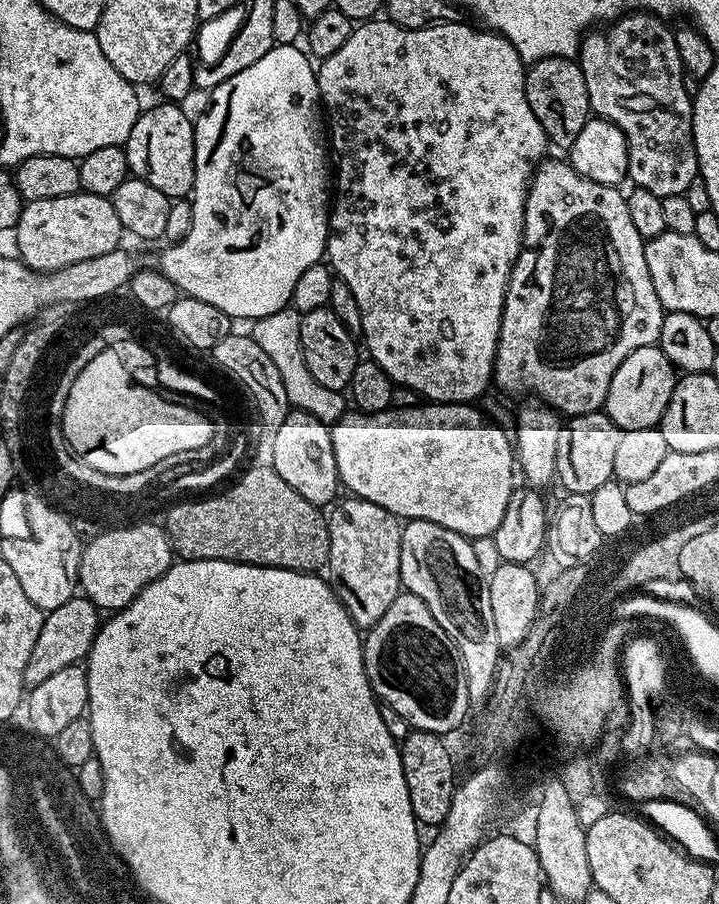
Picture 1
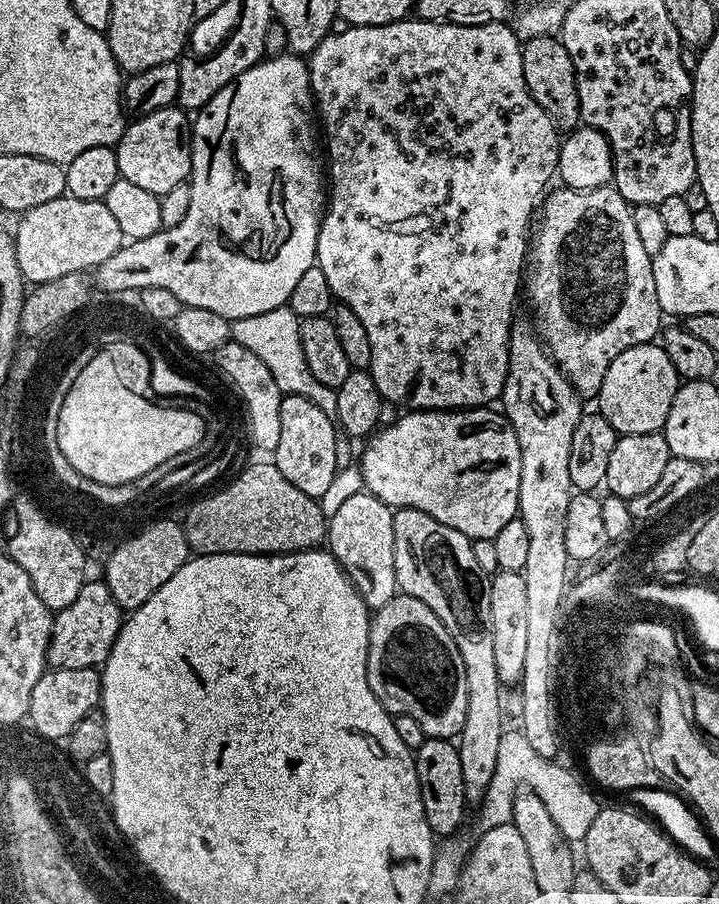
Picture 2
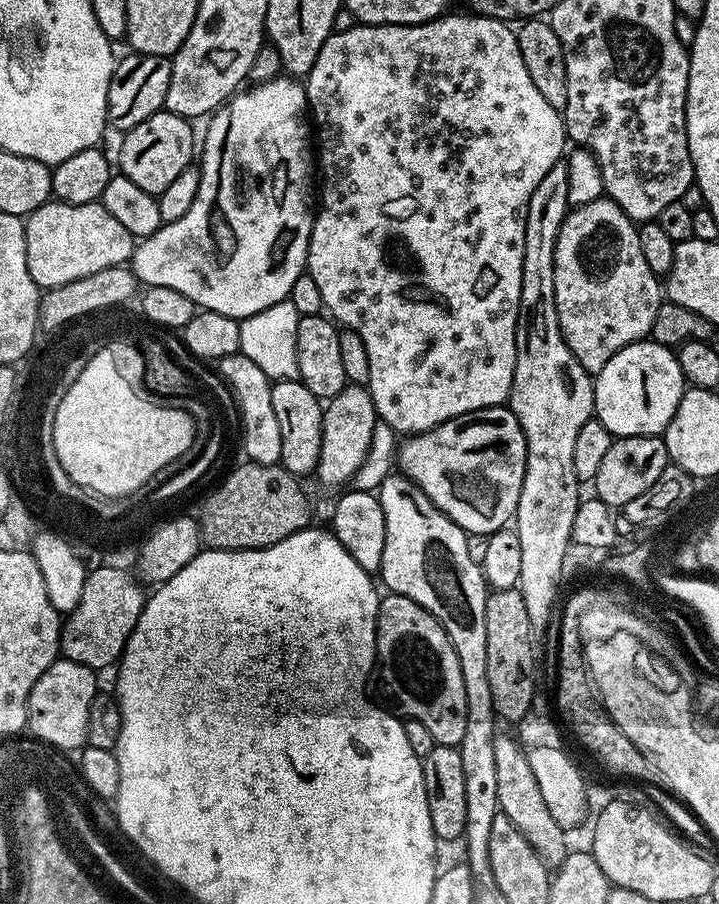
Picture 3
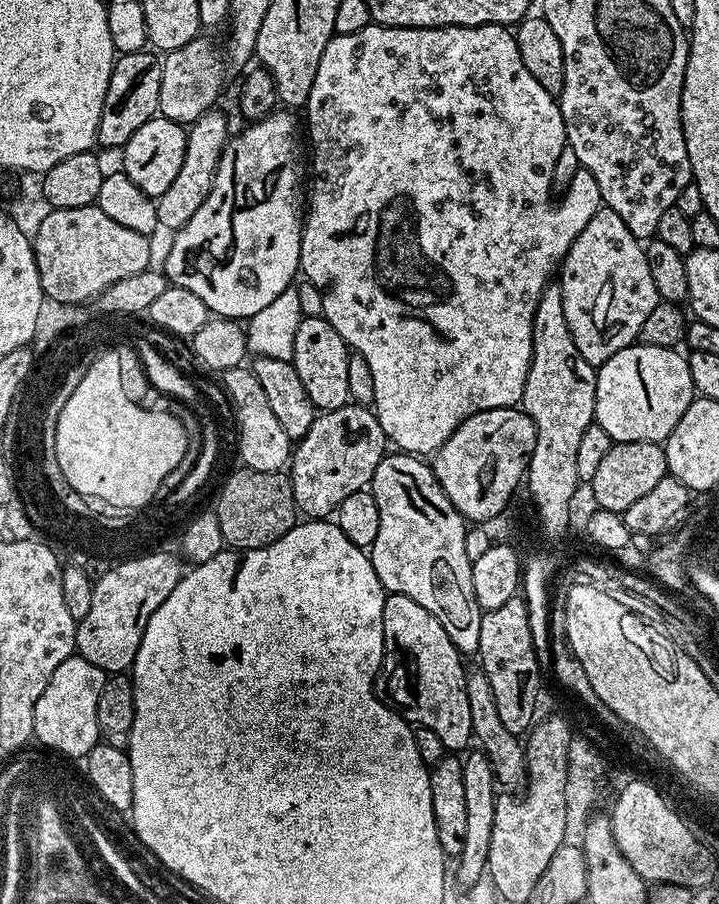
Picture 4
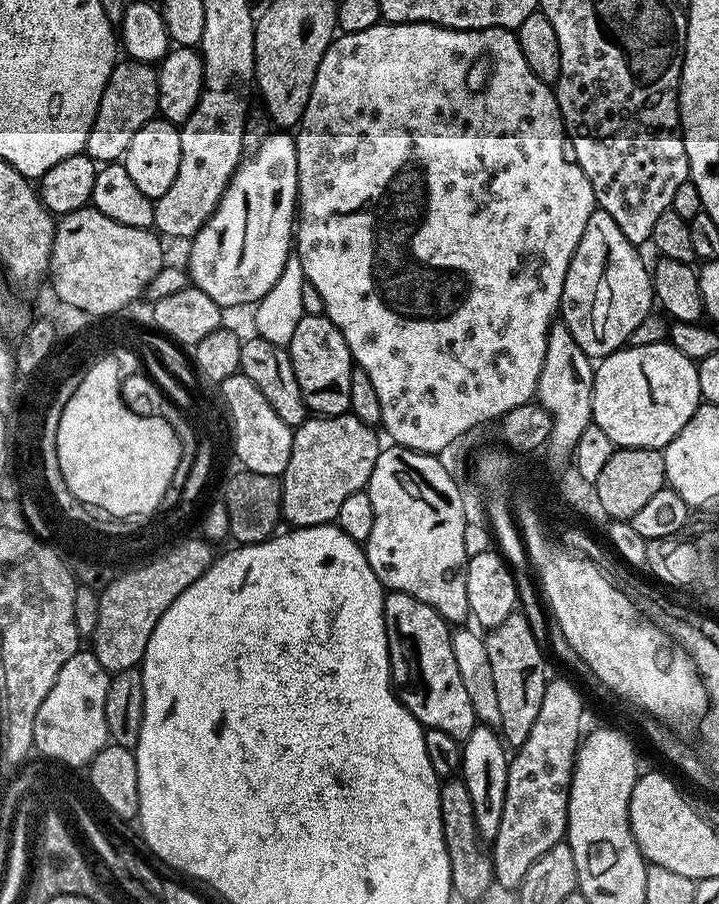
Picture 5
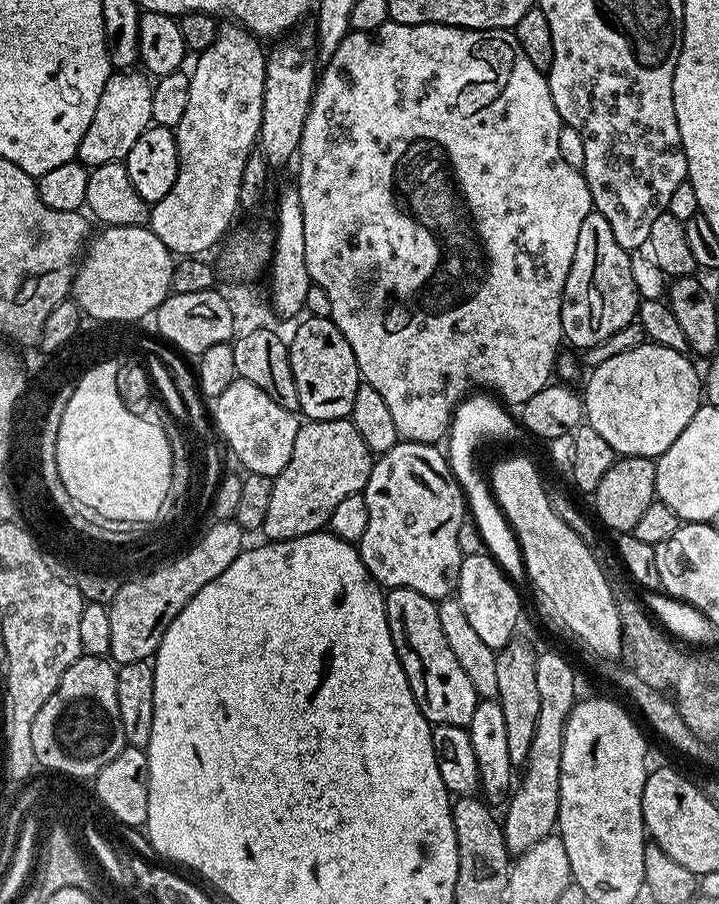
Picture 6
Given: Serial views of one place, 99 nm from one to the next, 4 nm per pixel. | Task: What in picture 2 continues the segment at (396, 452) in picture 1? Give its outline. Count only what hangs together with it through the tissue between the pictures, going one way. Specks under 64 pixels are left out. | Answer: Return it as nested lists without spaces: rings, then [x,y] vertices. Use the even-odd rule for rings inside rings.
[[[481,406],[459,410],[408,410],[397,415],[392,424],[383,425],[367,441],[369,444],[358,460],[363,487],[393,510],[422,510],[430,514],[430,518],[466,534],[471,541],[495,540],[498,530],[502,530],[506,522],[517,519],[520,510],[522,450],[508,417],[492,410]]]

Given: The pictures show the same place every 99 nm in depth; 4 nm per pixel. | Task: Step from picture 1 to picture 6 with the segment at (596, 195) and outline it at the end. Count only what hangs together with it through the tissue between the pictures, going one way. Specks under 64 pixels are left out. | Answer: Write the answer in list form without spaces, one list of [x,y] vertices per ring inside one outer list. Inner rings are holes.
[[[586,214],[578,230],[578,246],[574,246],[574,262],[562,294],[562,330],[564,340],[572,343],[573,349],[598,346],[598,342],[606,342],[610,334],[618,334],[622,326],[636,320],[642,296],[636,293],[632,259],[626,249],[618,246],[614,230],[610,230],[610,222],[602,214]]]

